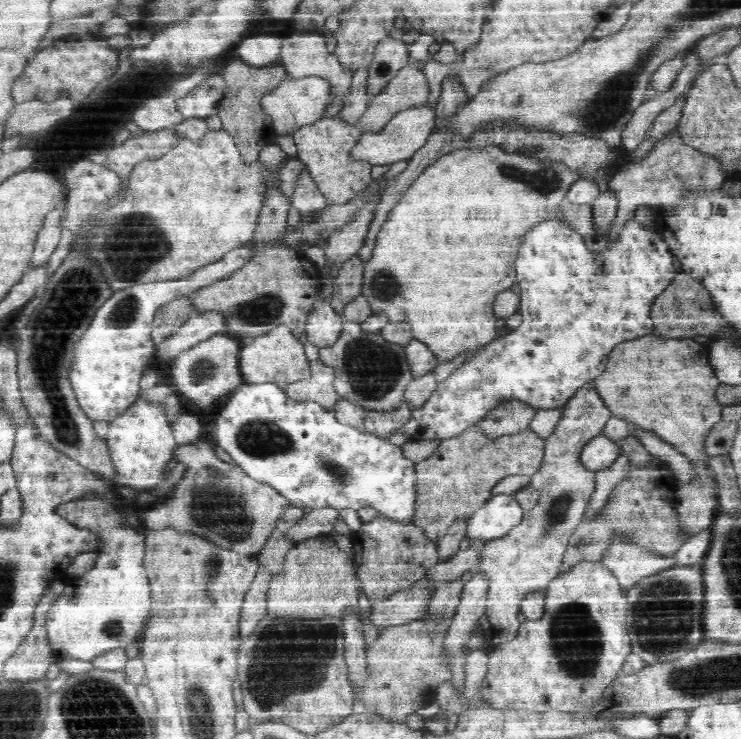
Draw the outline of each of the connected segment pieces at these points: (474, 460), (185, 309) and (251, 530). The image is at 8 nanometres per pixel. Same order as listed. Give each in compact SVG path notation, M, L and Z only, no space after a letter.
M476 425L451 440L439 442L428 455L413 464L413 513L411 521L434 542L442 539L460 520L466 521L495 490L496 484L512 475L531 476L540 470L545 454L545 438L532 427L516 434L490 437L484 427Z
M186 293L162 303L153 316L152 338L158 347L172 336L194 310L194 305Z
M200 432L199 437L194 442L179 445L174 456L178 462L183 462L187 469L174 487L172 498L167 503L144 512L144 521L148 529L157 529L163 526L188 529L242 555L247 555L250 558L258 556L264 550L272 532L277 529L276 524L278 524L280 517L292 505L290 500L272 485L252 478L241 466L234 464L234 461L224 462L216 454L214 446L210 444L210 440L206 438L204 432Z

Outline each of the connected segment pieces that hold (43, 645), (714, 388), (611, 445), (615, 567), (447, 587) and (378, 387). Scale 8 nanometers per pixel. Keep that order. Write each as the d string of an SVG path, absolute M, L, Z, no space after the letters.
M35 604L34 622L30 633L20 642L15 654L4 663L2 676L5 681L45 679L52 662L56 662L44 633L44 616L48 604Z
M652 334L616 346L606 370L592 384L613 417L635 429L651 432L688 461L691 477L678 485L676 507L684 527L692 534L712 523L719 508L718 487L710 468L706 438L723 421L725 406L718 399L721 383L711 365L707 341L674 340Z
M602 433L586 444L581 459L588 470L599 471L610 468L620 456L623 456L623 450L619 441Z
M612 544L602 561L616 573L620 585L628 590L641 578L677 567L676 557L665 557L642 550L633 544Z
M461 576L451 581L440 582L436 586L434 598L428 606L428 617L453 618L464 592L464 578Z
M361 323L346 324L342 338L331 347L319 350L319 359L337 372L334 387L341 398L368 411L389 411L403 403L407 386L416 377L404 345L388 341L379 331L364 331Z

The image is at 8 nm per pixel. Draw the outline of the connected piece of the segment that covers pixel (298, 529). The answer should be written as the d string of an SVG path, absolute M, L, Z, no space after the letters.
M330 505L310 509L310 512L307 512L294 528L286 531L286 534L288 537L294 537L298 542L312 537L326 536L334 529L338 519L338 509Z

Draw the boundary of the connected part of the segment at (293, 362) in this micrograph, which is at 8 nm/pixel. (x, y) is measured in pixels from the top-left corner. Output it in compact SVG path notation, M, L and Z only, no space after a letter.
M288 325L272 327L267 333L245 340L240 350L240 370L246 383L273 382L284 388L291 382L308 378L310 364L304 353L304 344Z

